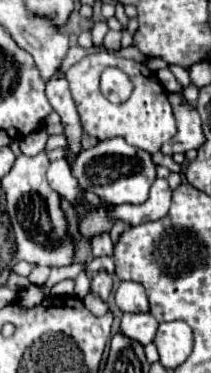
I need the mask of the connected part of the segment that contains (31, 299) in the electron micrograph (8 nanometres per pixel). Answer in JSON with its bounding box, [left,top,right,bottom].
[17,285,43,309]

